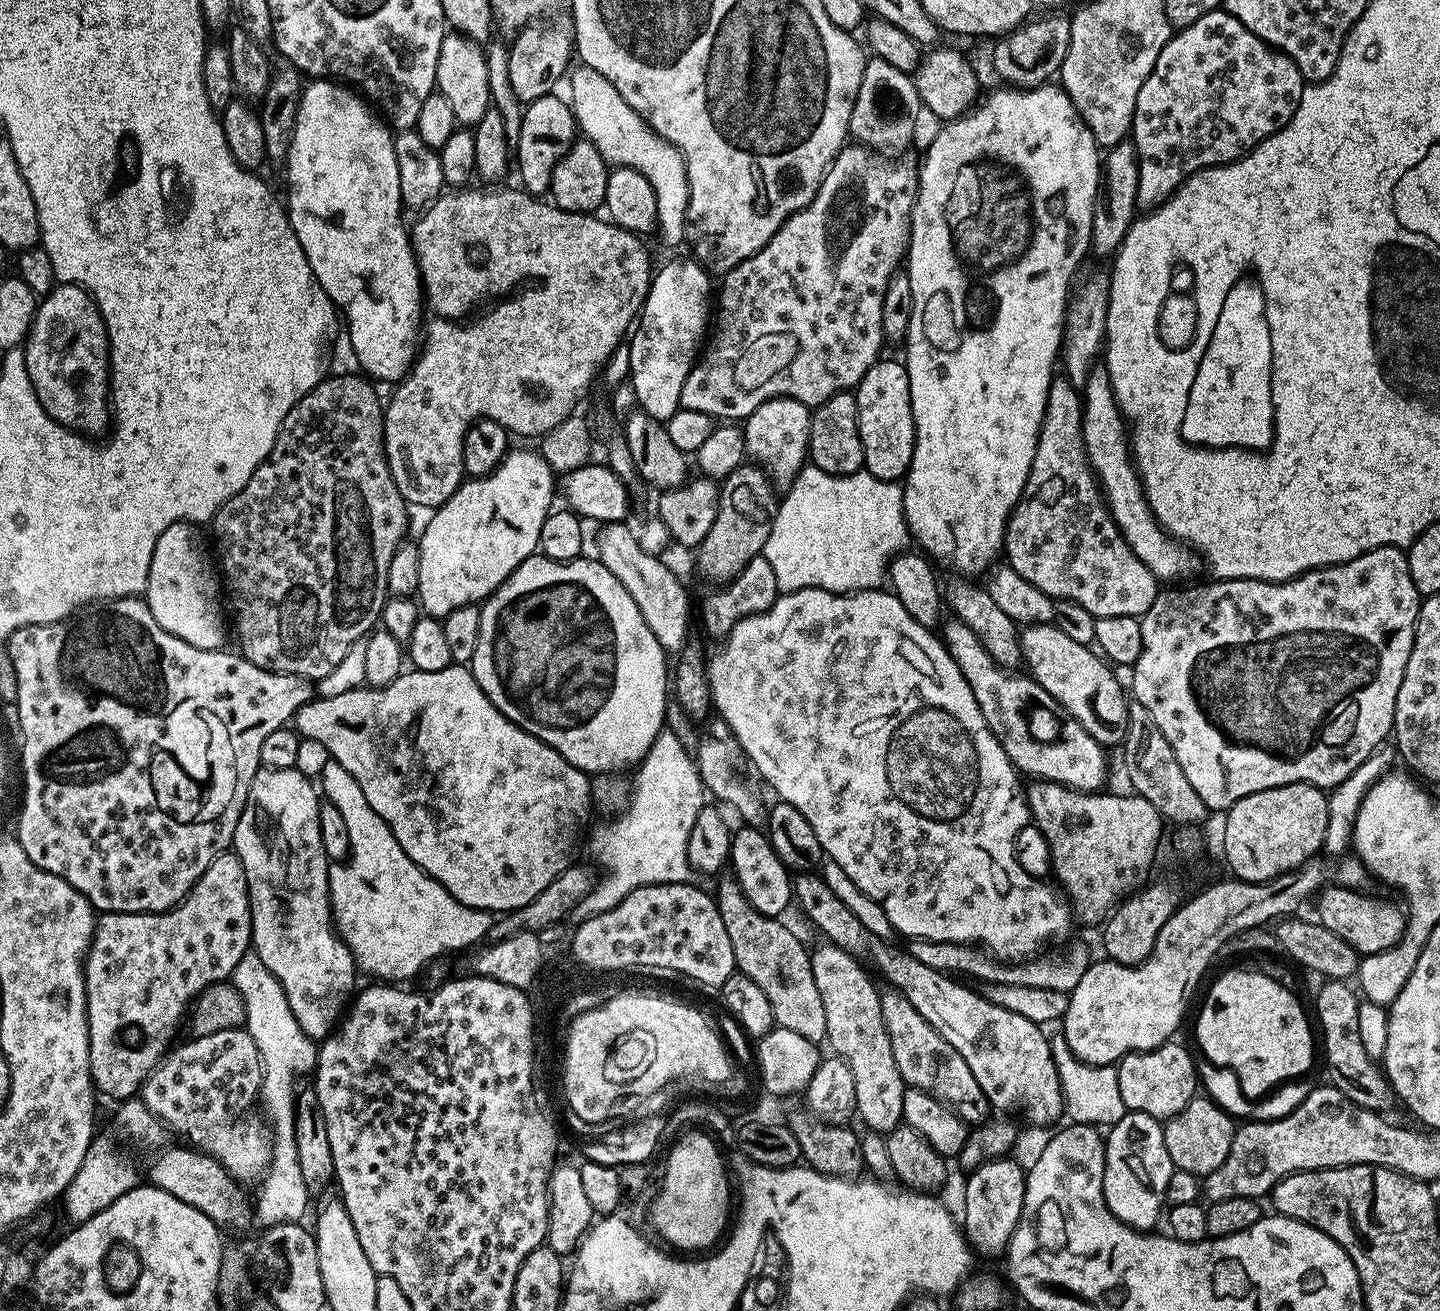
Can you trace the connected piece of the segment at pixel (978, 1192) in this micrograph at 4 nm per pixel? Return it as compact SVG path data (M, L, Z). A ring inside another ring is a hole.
M1001 1158L986 1162L981 1168L975 1168L967 1179L968 1185L964 1188L962 1231L969 1245L977 1253L985 1252L988 1256L994 1255L995 1252L1003 1253L1022 1214L1025 1169L1020 1169L1012 1158Z

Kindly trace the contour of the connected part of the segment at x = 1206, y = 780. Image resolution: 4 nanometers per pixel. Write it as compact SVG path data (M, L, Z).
M1375 548L1345 564L1313 568L1294 580L1283 582L1227 578L1213 579L1211 583L1176 586L1173 592L1157 591L1150 610L1140 620L1142 654L1130 668L1130 692L1135 703L1150 710L1150 718L1158 722L1158 730L1166 742L1170 742L1174 758L1178 758L1178 766L1182 766L1182 774L1186 774L1190 786L1198 790L1198 798L1202 798L1210 810L1227 810L1250 794L1287 784L1313 784L1315 788L1325 790L1338 787L1342 781L1350 778L1350 774L1354 774L1354 770L1358 770L1358 766L1362 766L1362 762L1366 762L1366 758L1370 758L1370 754L1377 752L1387 741L1384 740L1387 736L1389 739L1393 735L1398 686L1402 686L1402 678L1406 674L1406 662L1416 637L1416 616L1420 613L1422 603L1421 594L1410 578L1405 549Z

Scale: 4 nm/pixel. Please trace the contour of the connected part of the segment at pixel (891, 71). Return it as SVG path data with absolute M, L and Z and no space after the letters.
M871 57L864 65L854 110L848 123L849 135L859 144L879 152L885 159L896 160L909 146L922 113L920 95L915 79L898 70L890 62Z

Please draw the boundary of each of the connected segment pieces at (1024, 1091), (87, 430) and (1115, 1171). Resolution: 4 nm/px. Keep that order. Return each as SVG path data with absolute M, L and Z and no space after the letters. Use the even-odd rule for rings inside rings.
M815 871L801 872L791 881L790 888L793 893L796 891L796 900L800 903L805 918L824 935L821 937L846 950L851 956L869 965L872 963L880 971L879 979L884 979L889 989L905 996L910 1006L914 1006L914 1010L918 1010L918 1014L922 1014L922 1018L926 1018L926 1022L930 1022L930 1026L934 1026L934 1030L938 1030L938 1034L942 1034L942 1038L946 1038L946 1042L950 1042L950 1046L954 1046L954 1050L958 1050L958 1054L966 1058L966 1066L970 1066L978 1086L982 1086L982 1094L986 1094L993 1109L1017 1108L1032 1124L1052 1124L1059 1116L1061 1118L1065 1115L1062 1086L1059 1084L1058 1070L1055 1069L1052 1042L1049 1033L1044 1033L1045 1029L1041 1025L1014 1013L1013 1010L994 1006L993 1003L983 1000L975 987L967 988L966 985L959 984L959 979L931 969L918 958L912 957L907 950L895 948L895 943L882 940L870 930L866 930L866 926L862 926L862 922L854 918L854 910L850 910L850 906L846 906L846 902L842 902L842 898L838 898L838 894L830 890L830 886L826 886L823 875Z
M57 283L56 287L43 297L36 305L36 317L32 319L32 330L28 334L27 340L24 341L24 361L28 367L28 377L32 383L32 388L36 391L38 402L42 402L42 406L46 410L46 414L50 414L50 418L55 420L57 424L61 424L63 428L70 428L73 432L87 434L89 437L99 437L99 432L109 427L110 424L110 369L108 366L108 331L104 329L104 319L100 317L100 311L91 296L84 289L79 288L76 284Z
M1127 1111L1118 1123L1107 1129L1102 1161L1102 1195L1104 1205L1122 1223L1137 1230L1152 1230L1159 1220L1161 1223L1173 1170L1161 1121L1150 1114Z

